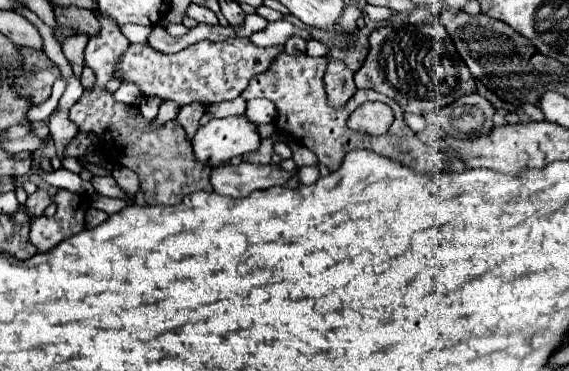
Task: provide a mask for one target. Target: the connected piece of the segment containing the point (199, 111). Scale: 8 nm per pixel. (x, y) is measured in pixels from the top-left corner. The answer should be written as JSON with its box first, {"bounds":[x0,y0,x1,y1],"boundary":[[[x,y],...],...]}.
{"bounds":[177,104,205,142],"boundary":[[[191,104],[191,106],[183,106],[179,108],[177,114],[177,122],[183,126],[183,130],[187,132],[189,142],[193,140],[197,128],[199,128],[199,118],[205,114],[205,106],[203,104]]]}

